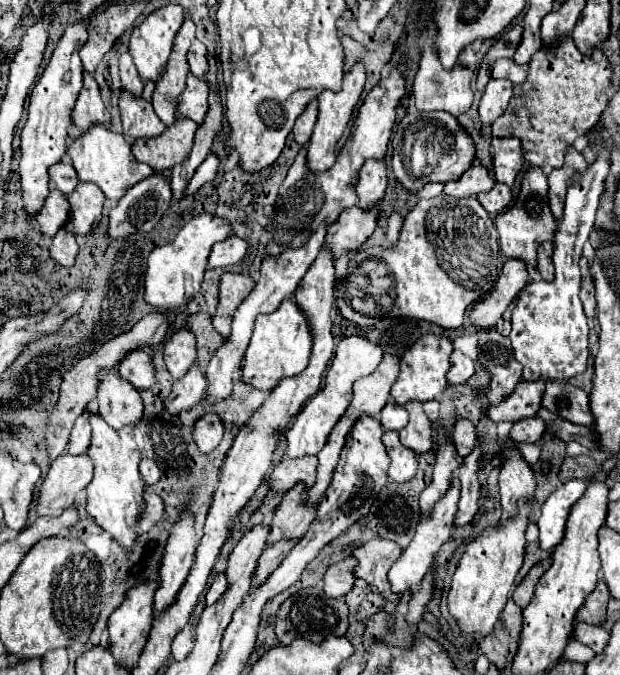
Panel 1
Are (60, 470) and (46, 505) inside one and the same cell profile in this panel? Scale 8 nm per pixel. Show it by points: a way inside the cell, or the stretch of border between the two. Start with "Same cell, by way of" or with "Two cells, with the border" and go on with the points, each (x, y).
Same cell, by way of (56, 487)

